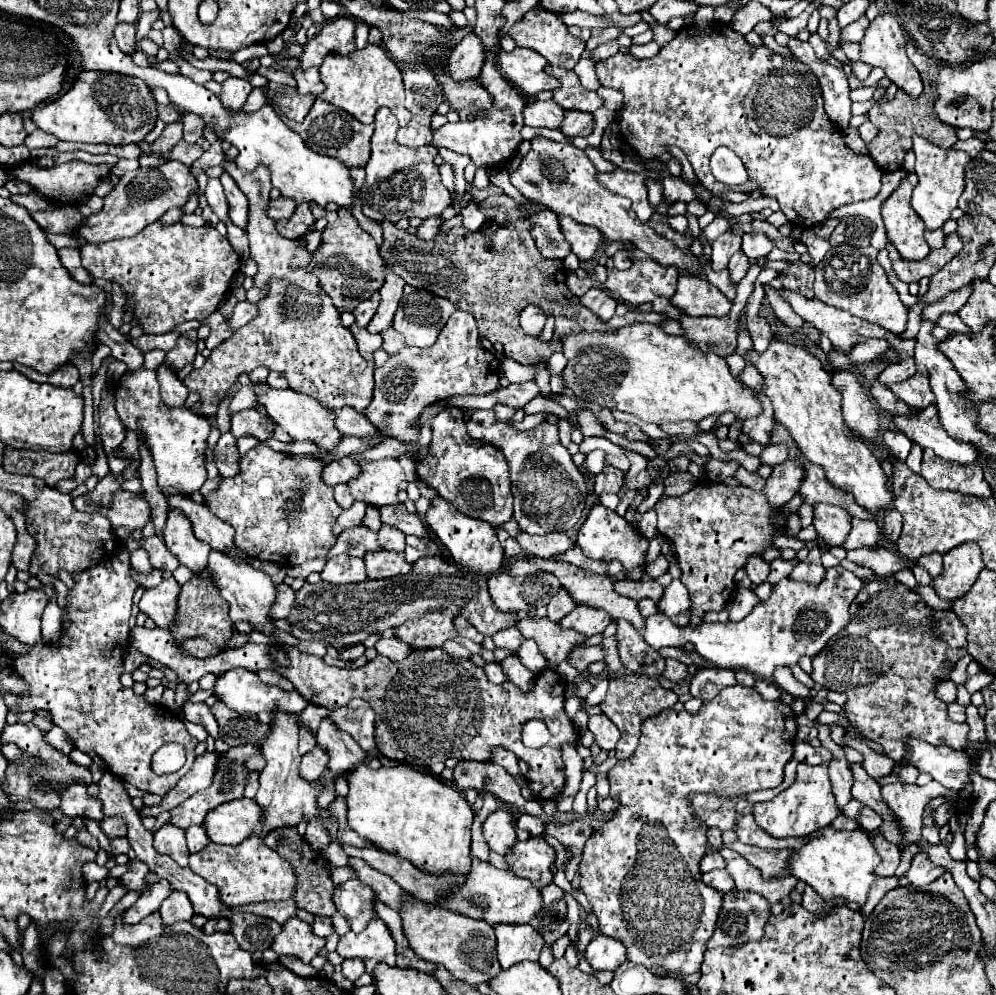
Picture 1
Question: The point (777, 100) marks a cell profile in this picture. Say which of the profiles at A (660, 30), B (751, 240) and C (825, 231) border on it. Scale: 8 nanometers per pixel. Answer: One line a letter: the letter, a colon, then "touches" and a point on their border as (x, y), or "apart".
A: touches (670, 40)
B: apart
C: touches (820, 222)

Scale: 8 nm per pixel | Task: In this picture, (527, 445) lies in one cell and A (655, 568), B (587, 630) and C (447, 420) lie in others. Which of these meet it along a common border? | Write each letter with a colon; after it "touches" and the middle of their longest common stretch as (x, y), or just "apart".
A: apart
B: apart
C: touches (503, 456)

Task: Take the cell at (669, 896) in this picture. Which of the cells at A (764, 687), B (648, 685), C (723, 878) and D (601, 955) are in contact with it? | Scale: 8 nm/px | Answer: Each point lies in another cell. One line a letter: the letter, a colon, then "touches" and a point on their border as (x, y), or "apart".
A: touches (762, 697)
B: touches (637, 741)
C: touches (710, 886)
D: touches (619, 940)

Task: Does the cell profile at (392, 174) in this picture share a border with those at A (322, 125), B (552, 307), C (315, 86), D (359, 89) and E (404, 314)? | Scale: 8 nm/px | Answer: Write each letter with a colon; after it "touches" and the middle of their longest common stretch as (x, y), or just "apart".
A: touches (369, 145)
B: touches (387, 220)
C: apart
D: touches (390, 111)
E: apart

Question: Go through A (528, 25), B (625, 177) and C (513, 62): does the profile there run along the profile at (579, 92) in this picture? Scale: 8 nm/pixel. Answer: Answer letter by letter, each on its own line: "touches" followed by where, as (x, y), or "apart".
A: touches (557, 65)
B: apart
C: touches (551, 76)

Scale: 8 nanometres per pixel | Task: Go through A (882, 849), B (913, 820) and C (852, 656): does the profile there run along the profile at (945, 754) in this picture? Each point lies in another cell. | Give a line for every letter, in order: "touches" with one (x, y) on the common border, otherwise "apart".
A: apart
B: touches (944, 785)
C: touches (928, 743)

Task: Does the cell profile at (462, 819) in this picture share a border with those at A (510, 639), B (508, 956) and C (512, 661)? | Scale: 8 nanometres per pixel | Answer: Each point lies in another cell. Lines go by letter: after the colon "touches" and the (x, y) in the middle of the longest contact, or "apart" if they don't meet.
A: apart
B: apart
C: apart

